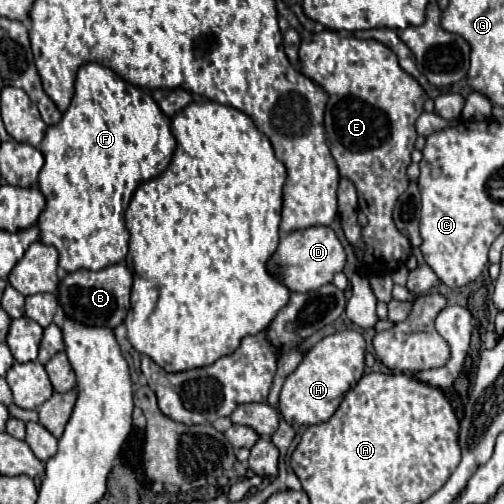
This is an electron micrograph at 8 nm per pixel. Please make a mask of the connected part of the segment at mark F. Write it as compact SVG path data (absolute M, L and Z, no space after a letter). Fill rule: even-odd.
M86 63L78 69L78 75L76 75L76 83L74 83L74 97L72 97L72 103L70 107L62 113L62 119L56 123L56 125L50 125L40 147L38 147L44 155L44 167L38 175L38 189L44 193L46 197L46 207L44 211L40 213L38 217L38 227L40 227L40 241L46 243L46 245L52 245L58 249L58 265L62 269L66 269L68 273L70 271L76 271L76 269L90 269L90 271L100 271L102 267L108 267L108 265L114 265L118 261L122 261L128 253L128 229L124 225L124 211L132 199L132 193L136 191L138 185L142 185L144 181L152 179L152 177L158 177L166 167L168 163L172 161L172 155L176 151L176 139L170 131L170 119L166 115L162 115L160 107L154 103L154 99L144 93L140 87L134 87L130 83L126 83L122 77L118 77L114 71L110 71L108 67L104 65L98 65L98 63Z

